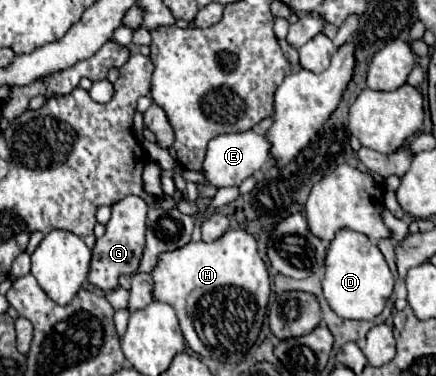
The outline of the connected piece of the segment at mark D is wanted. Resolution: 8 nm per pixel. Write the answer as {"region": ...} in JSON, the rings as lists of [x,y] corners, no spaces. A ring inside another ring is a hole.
{"region":[[[339,230],[335,240],[331,242],[325,258],[325,278],[323,278],[323,294],[329,306],[341,316],[349,320],[373,320],[379,316],[393,292],[393,276],[389,266],[373,240],[365,234],[353,230]]]}

